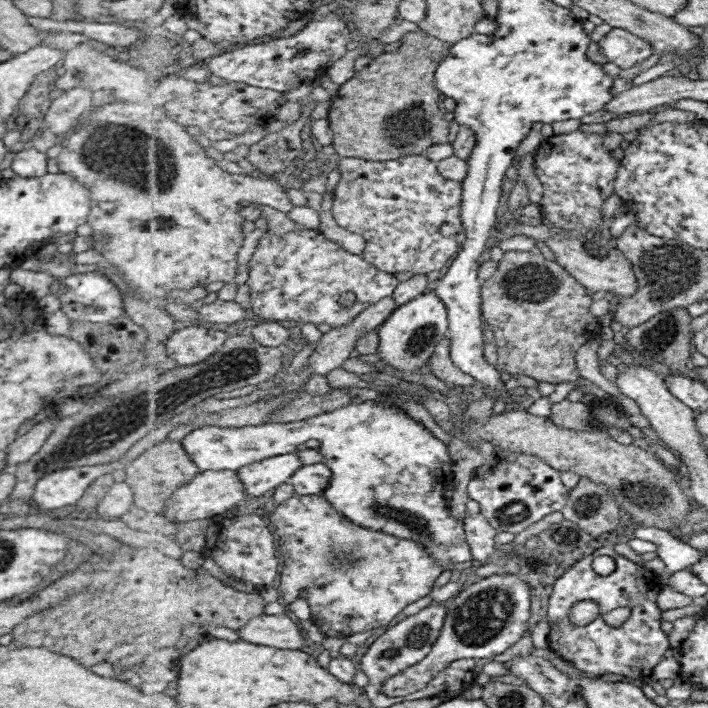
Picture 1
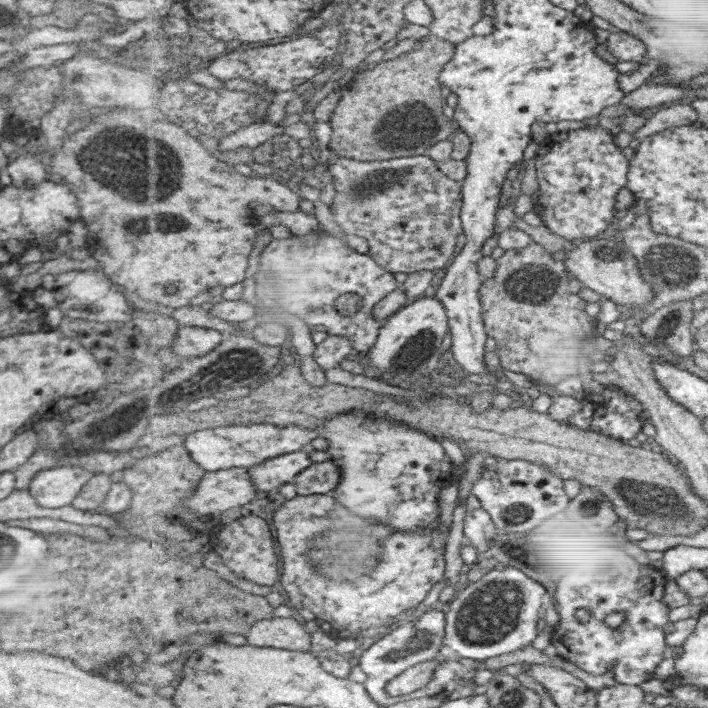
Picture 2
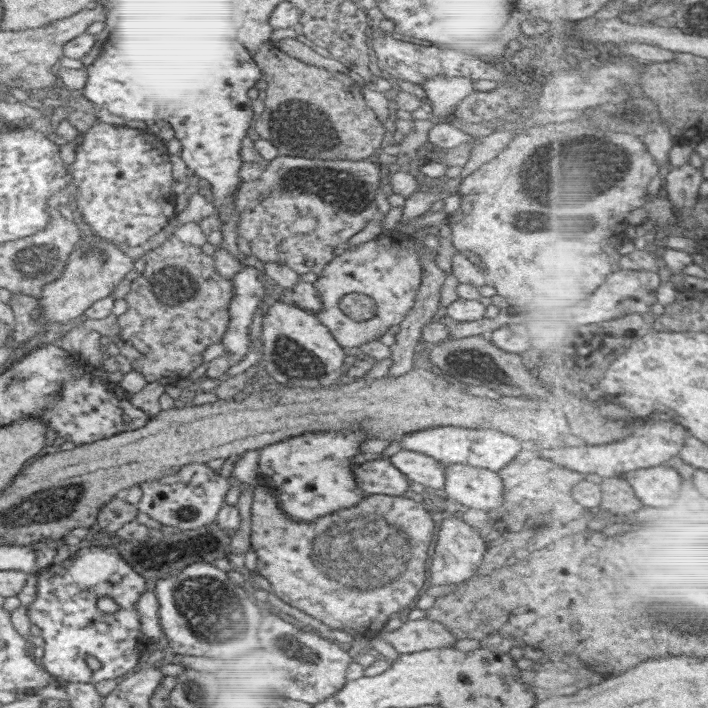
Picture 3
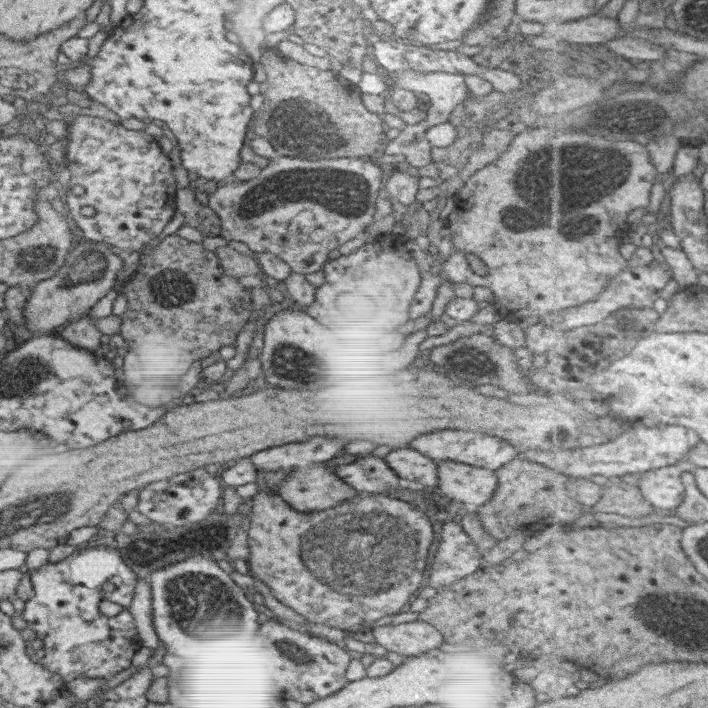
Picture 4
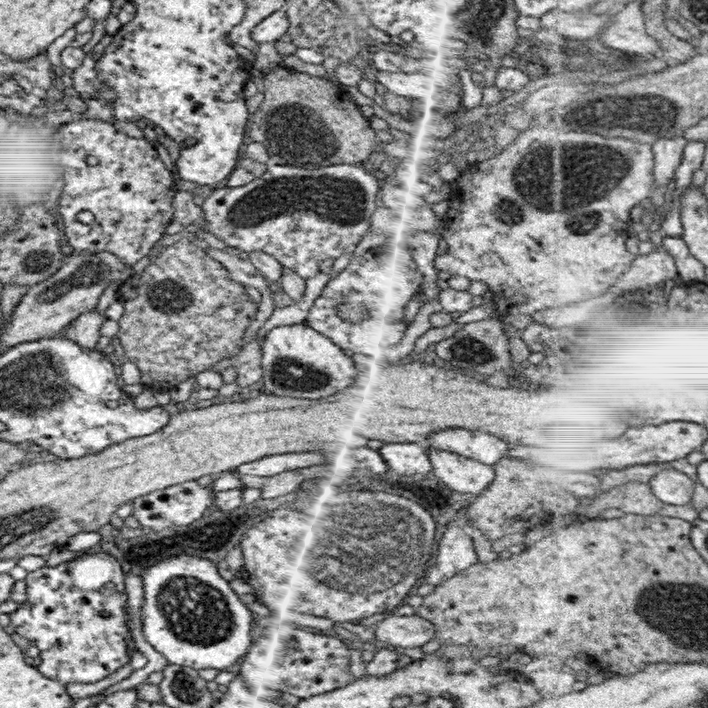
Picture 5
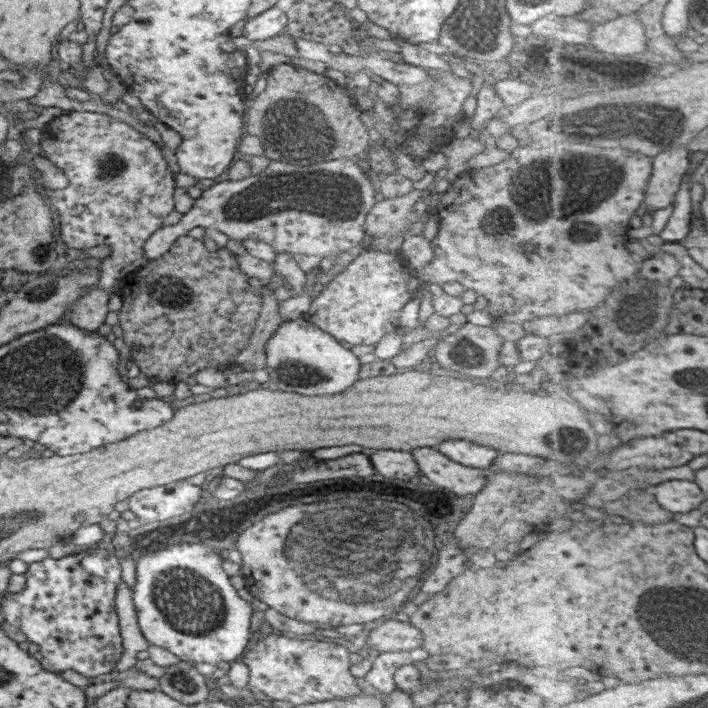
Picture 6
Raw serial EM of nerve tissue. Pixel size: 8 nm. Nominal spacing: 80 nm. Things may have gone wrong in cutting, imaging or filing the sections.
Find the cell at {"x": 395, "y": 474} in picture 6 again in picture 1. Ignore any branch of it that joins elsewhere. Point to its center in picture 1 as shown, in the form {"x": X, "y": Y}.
{"x": 258, "y": 478}

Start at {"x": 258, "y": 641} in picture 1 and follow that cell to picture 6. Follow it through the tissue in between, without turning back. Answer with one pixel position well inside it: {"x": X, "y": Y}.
{"x": 393, "y": 636}

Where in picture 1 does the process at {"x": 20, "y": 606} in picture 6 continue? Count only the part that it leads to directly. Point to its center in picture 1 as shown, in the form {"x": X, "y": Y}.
{"x": 632, "y": 651}

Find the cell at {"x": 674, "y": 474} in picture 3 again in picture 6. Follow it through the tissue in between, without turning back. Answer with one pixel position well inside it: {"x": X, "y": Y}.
{"x": 681, "y": 497}

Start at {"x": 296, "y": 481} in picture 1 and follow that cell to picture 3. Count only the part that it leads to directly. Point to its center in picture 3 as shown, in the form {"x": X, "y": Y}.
{"x": 380, "y": 477}

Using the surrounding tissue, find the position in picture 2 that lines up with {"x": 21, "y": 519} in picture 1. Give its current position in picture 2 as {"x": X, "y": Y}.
{"x": 21, "y": 519}

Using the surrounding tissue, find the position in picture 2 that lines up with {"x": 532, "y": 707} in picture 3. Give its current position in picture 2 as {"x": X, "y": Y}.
{"x": 175, "y": 707}

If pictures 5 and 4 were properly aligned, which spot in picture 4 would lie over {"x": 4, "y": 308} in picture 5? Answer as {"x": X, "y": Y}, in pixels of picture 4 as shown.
{"x": 6, "y": 302}

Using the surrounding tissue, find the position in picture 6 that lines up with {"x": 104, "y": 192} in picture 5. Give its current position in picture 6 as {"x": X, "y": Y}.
{"x": 106, "y": 186}

